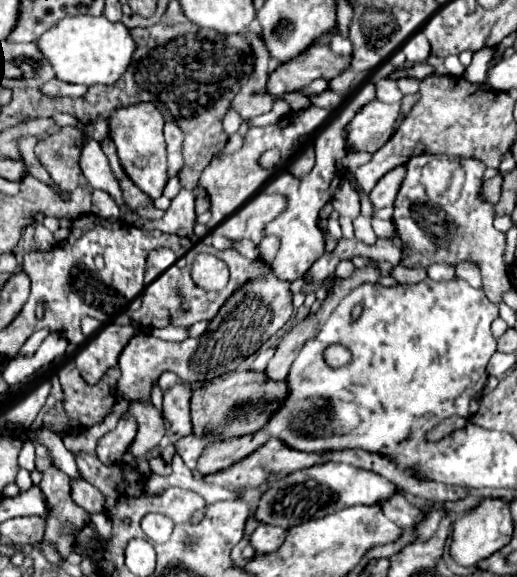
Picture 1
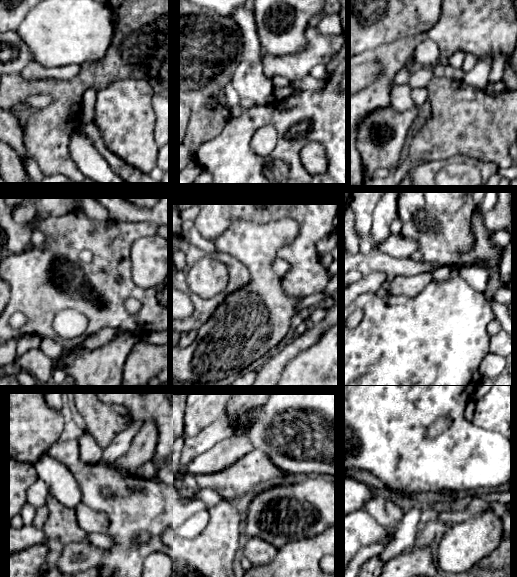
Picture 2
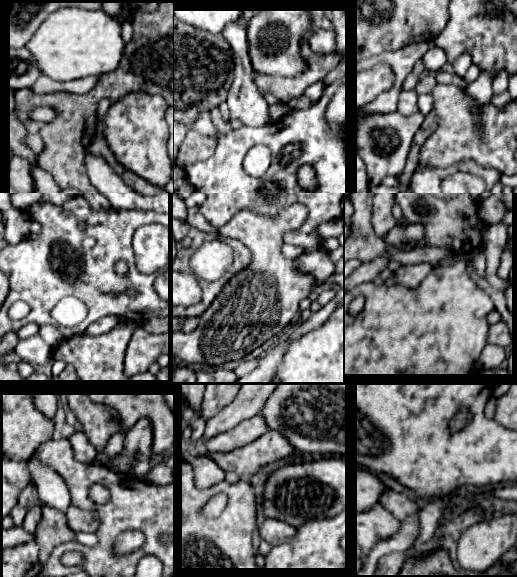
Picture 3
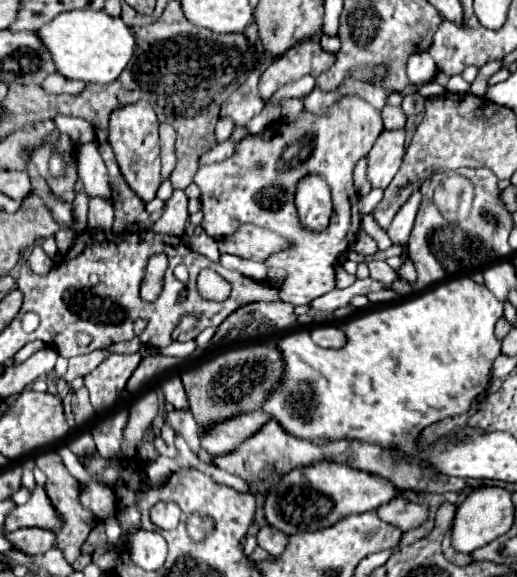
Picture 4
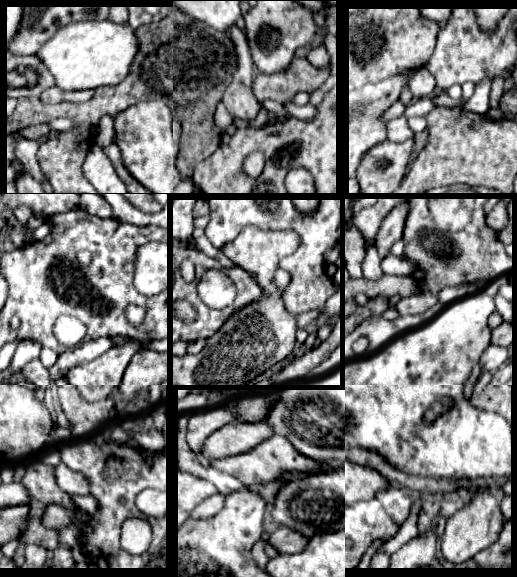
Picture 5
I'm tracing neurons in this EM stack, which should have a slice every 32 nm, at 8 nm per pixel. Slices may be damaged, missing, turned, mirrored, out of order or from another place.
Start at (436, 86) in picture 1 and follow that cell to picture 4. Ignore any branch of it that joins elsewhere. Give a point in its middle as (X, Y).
(460, 130)

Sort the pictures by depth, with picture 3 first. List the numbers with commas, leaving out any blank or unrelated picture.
3, 2, 5, 1, 4

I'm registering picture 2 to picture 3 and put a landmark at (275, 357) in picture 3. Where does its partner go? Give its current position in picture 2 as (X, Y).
(269, 372)

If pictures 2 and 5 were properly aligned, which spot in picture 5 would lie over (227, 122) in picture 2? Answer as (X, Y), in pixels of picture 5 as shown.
(218, 142)

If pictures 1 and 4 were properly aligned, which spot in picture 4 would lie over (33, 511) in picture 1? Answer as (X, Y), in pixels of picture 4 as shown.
(39, 521)

